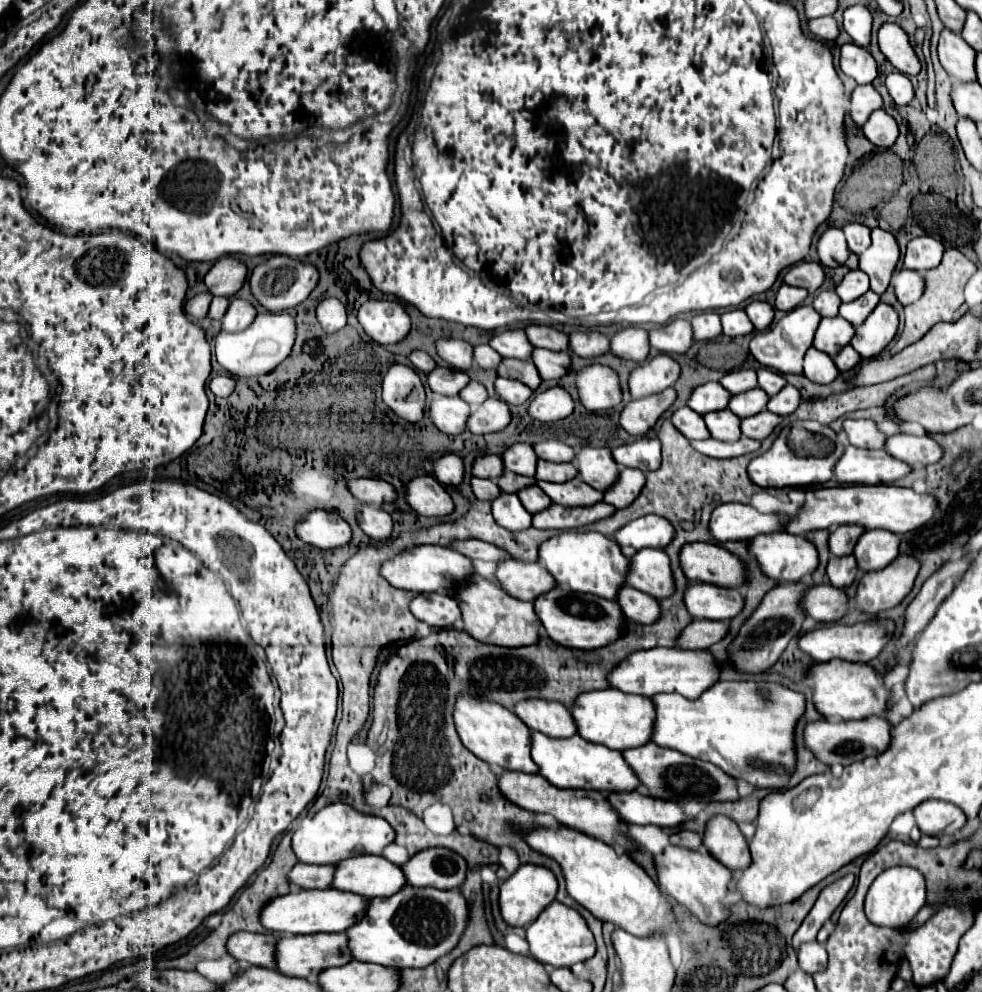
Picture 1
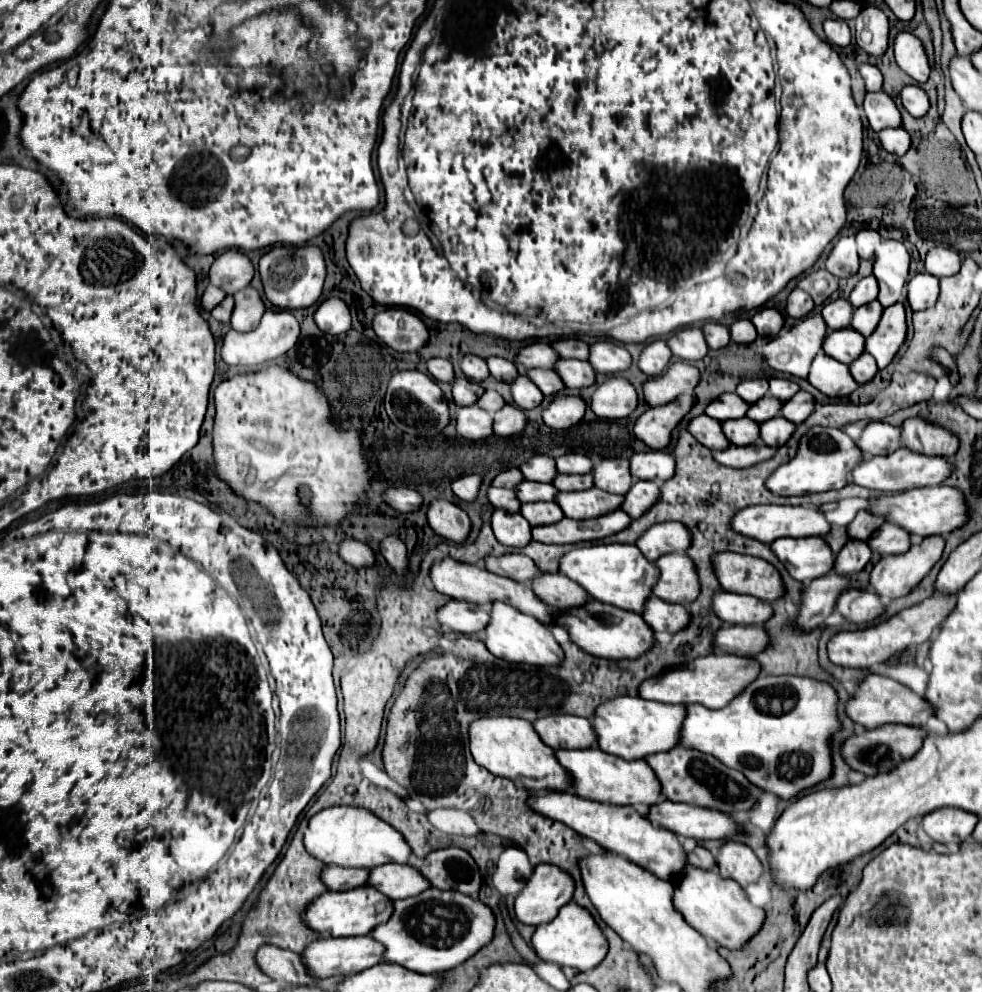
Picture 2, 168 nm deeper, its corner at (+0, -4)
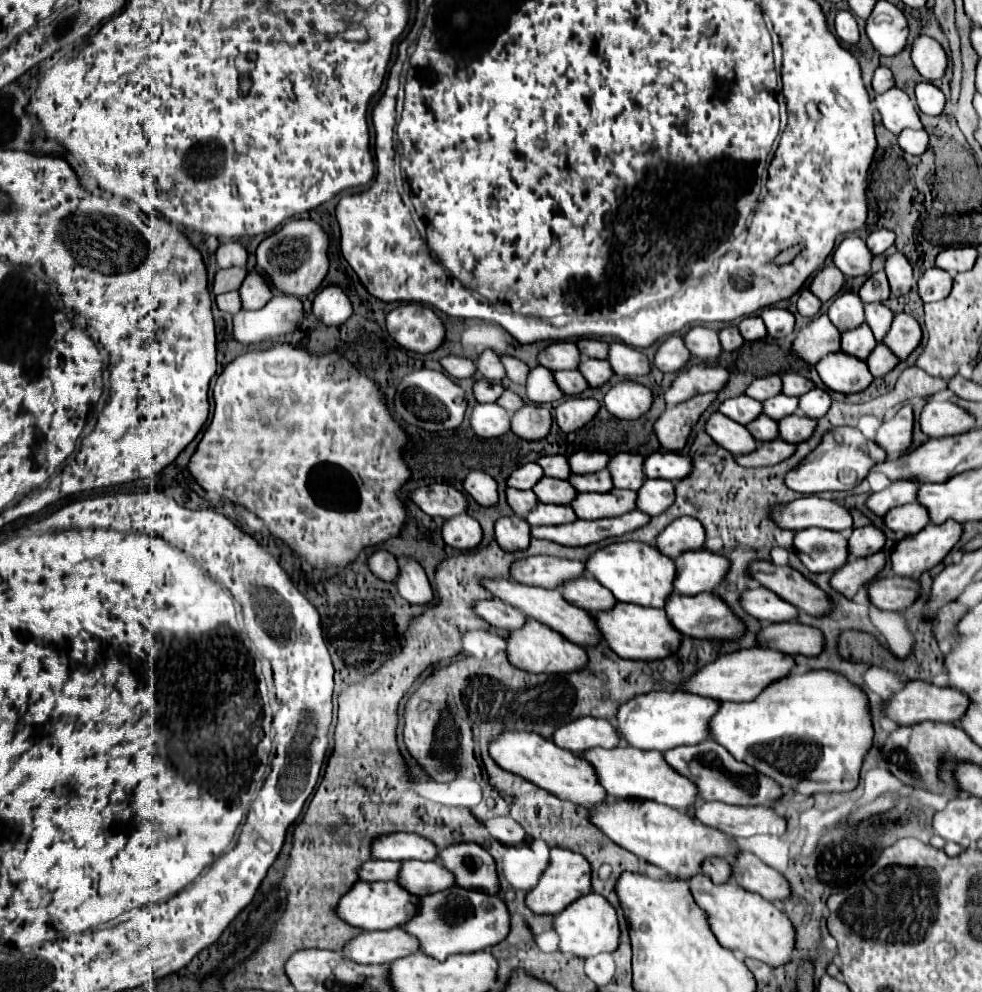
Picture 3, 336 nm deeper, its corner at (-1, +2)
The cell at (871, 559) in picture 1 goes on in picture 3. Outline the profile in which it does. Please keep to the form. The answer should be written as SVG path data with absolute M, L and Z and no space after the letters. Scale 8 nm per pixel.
M916 501L894 507L884 515L884 523L898 535L916 535L928 521L928 509Z

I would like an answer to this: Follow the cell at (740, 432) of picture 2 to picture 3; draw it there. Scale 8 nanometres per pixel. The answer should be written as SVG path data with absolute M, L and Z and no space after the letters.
M760 415L758 419L754 419L752 423L748 423L746 425L748 427L748 431L752 433L752 437L756 439L756 441L760 441L760 443L764 443L764 441L772 441L772 439L776 439L778 437L778 423L774 421L774 419L768 419L768 415Z

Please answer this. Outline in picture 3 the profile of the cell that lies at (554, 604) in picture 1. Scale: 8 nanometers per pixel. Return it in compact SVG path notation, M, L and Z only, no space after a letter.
M618 603L612 611L604 611L596 615L596 625L604 635L604 641L608 647L618 653L624 659L664 659L680 647L684 635L668 623L668 617L664 615L664 609L648 609L632 603Z

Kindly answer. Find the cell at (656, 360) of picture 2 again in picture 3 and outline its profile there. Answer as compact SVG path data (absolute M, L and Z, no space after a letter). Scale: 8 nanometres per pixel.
M672 335L672 337L668 337L668 339L660 345L660 349L658 349L656 357L654 357L654 365L656 365L660 371L678 373L678 371L682 371L682 369L690 363L690 359L692 359L692 355L690 355L690 351L686 349L684 339L682 339L680 335Z

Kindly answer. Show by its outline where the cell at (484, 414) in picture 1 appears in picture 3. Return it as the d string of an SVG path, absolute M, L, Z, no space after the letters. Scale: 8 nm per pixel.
M528 403L512 415L512 431L526 441L540 441L550 433L552 415L546 407Z

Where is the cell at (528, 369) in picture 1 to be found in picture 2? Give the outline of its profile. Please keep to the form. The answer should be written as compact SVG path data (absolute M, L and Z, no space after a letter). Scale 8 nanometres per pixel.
M527 369L527 377L541 389L545 397L553 397L563 391L563 383L553 369Z

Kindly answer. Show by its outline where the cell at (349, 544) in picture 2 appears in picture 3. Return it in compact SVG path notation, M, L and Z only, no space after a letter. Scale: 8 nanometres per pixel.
M374 551L368 557L368 567L376 577L380 577L384 581L390 581L390 583L396 583L398 575L400 575L398 559L388 551Z

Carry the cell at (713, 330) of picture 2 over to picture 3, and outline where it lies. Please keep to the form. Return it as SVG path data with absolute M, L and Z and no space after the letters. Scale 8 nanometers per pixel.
M736 325L724 327L718 335L720 335L720 341L722 341L724 351L736 351L736 349L740 349L742 343L744 343L744 339L742 339L742 335L740 335L740 331L738 331Z

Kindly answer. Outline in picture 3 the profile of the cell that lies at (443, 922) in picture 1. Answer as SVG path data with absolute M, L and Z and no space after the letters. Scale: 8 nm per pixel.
M456 885L450 891L422 897L416 917L410 919L402 929L418 937L422 953L444 961L448 955L454 953L474 953L500 943L500 939L506 939L508 927L510 913L500 897L482 891L462 889Z

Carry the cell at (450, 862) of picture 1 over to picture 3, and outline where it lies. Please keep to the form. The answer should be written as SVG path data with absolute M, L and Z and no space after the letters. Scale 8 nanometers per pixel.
M458 843L440 851L438 859L456 877L456 883L464 889L484 891L496 895L500 881L496 873L496 861L478 843Z

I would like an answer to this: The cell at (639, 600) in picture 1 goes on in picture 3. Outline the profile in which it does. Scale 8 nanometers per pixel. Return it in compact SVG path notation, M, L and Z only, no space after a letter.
M672 593L666 601L666 613L670 623L686 637L696 637L696 639L718 639L718 641L738 641L746 633L746 625L740 617L734 615L734 611L714 593L700 593L696 597L688 595L678 595Z

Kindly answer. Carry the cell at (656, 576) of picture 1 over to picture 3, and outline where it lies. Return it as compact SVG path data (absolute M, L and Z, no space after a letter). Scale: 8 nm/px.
M706 549L686 551L676 561L676 581L674 589L682 595L698 595L702 591L714 591L722 583L724 575L730 569L730 563L724 555L710 553Z

